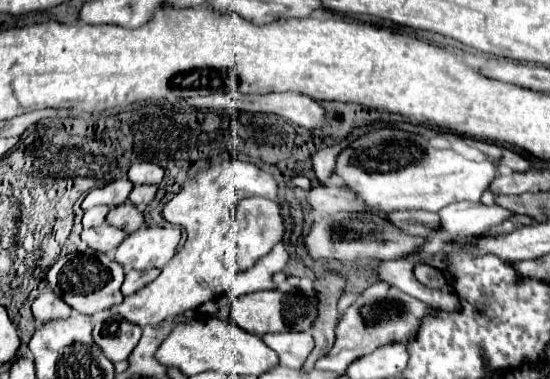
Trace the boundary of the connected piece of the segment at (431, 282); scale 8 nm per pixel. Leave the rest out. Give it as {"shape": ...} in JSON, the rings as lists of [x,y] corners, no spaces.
{"shape":[[[419,264],[414,269],[414,274],[421,284],[425,284],[429,288],[443,288],[445,286],[445,276],[437,268],[433,268],[429,264]]]}

